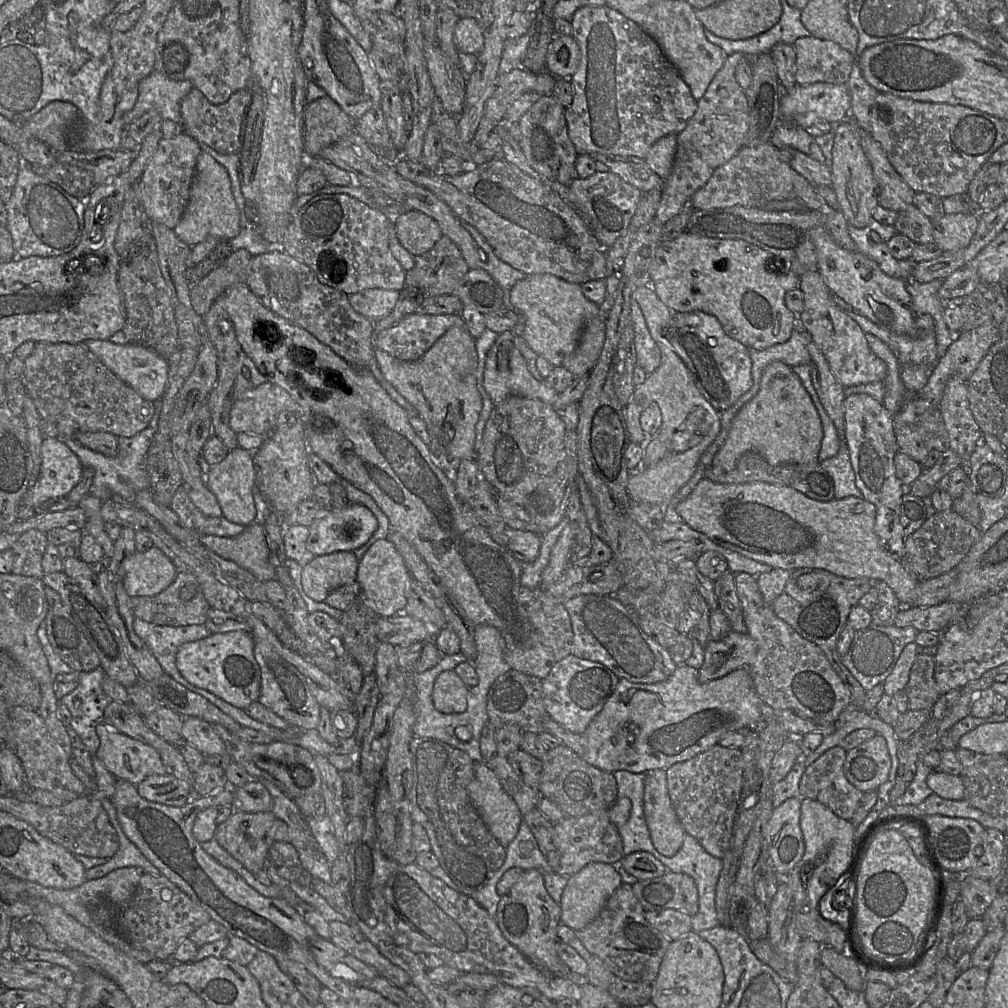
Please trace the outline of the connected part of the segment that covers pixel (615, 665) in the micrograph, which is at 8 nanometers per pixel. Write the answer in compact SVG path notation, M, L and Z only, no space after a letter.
M579 595L563 605L571 619L574 656L603 664L618 679L623 678L641 684L663 682L678 667L668 649L662 647L642 630L639 615L629 612L615 595Z

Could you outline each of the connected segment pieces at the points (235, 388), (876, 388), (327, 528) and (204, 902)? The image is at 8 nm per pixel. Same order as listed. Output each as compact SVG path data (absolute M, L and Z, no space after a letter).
M213 304L203 319L208 337L218 354L218 380L208 397L213 434L217 435L230 451L233 451L238 447L238 438L237 433L230 426L231 408L243 394L265 383L267 379L242 349L236 337L234 324L221 306Z
M865 333L871 350L887 365L888 373L881 382L845 388L845 396L864 393L878 400L893 416L907 398L907 390L900 377L900 364L889 346L871 333Z
M349 503L342 509L331 509L329 507L309 526L306 547L315 556L341 551L354 552L368 542L377 528L376 516L361 504Z
M117 780L115 793L110 799L116 808L120 826L129 840L160 874L207 911L213 920L222 924L229 935L247 940L276 959L291 959L302 964L318 979L322 987L331 989L349 1001L356 985L331 976L317 963L309 946L310 940L317 934L295 908L281 898L261 895L236 872L221 865L205 852L201 843L193 836L193 825L201 811L211 806L233 805L234 790L231 786L206 796L193 795L184 806L174 807L148 801L139 795L136 785L126 780Z

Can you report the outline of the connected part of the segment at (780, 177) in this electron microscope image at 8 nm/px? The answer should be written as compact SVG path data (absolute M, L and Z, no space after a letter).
M771 143L744 146L727 163L718 167L707 183L690 200L694 209L709 210L732 206L764 207L772 201L800 200L805 209L825 210L825 202L816 187L781 158Z

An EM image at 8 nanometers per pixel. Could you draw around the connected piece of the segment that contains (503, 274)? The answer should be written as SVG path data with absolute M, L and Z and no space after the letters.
M464 222L464 225L472 234L479 247L479 254L483 260L482 267L484 267L503 290L503 307L514 310L510 302L510 292L518 281L525 278L526 274L499 259L490 244L477 229L466 222Z

